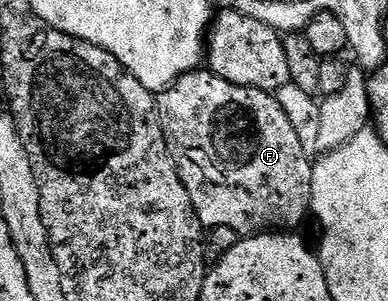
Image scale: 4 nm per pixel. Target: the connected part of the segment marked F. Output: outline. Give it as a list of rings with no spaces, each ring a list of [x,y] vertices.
[[[197,68],[190,74],[184,74],[167,90],[159,91],[156,108],[160,111],[160,126],[164,129],[164,139],[176,165],[178,176],[182,180],[186,192],[190,192],[190,200],[194,204],[201,226],[211,228],[221,225],[232,228],[239,236],[251,236],[269,232],[292,232],[300,228],[296,226],[303,224],[304,217],[309,217],[312,208],[312,167],[314,162],[313,159],[308,159],[308,154],[304,151],[304,142],[300,139],[300,134],[296,131],[291,116],[272,98],[275,97],[267,90],[255,90],[249,86],[235,86],[222,80],[207,68]]]

